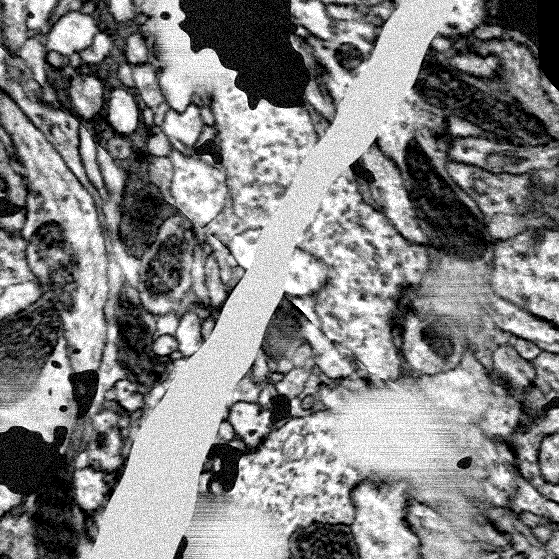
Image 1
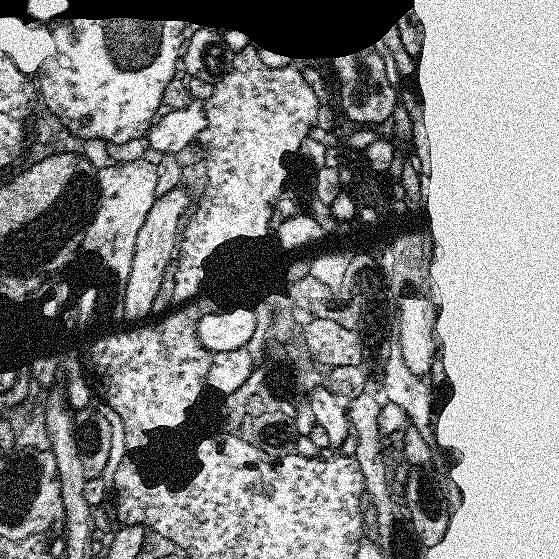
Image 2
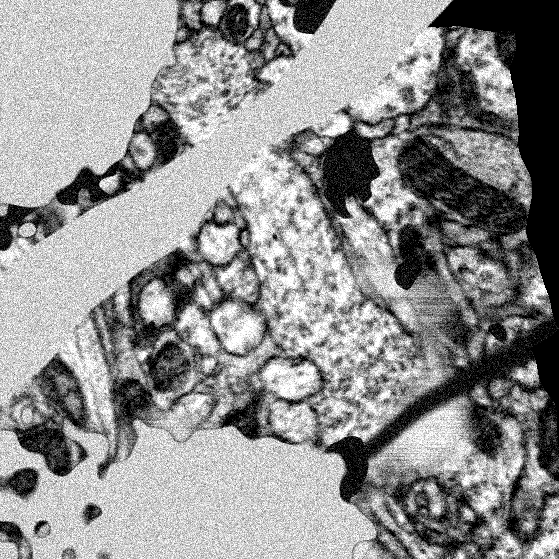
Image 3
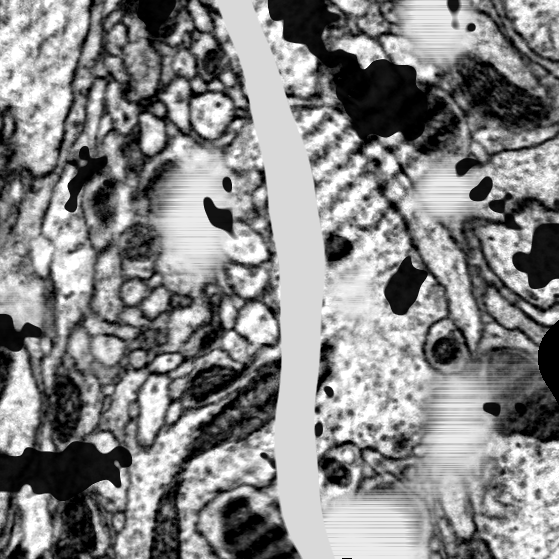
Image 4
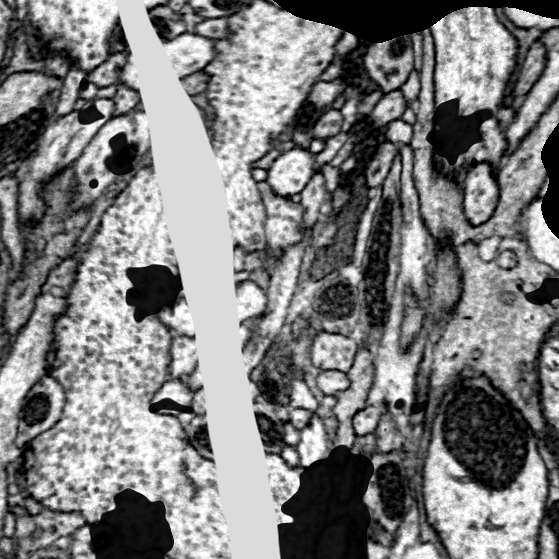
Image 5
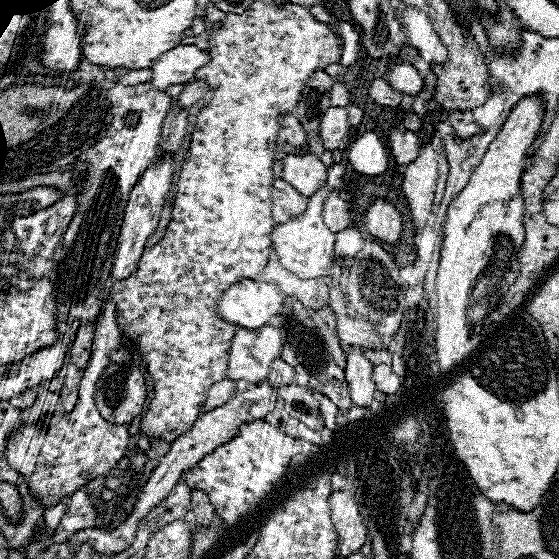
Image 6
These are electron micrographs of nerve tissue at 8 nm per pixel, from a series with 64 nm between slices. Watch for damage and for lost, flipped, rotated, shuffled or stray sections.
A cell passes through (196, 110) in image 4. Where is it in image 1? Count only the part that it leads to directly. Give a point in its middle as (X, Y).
(182, 131)

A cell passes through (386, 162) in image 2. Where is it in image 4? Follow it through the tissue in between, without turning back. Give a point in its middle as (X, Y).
(116, 40)

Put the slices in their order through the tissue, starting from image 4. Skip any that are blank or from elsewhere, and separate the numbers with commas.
4, 5, 2, 3, 6, 1

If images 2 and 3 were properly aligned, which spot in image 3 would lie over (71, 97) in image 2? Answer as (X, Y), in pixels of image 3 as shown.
(417, 68)

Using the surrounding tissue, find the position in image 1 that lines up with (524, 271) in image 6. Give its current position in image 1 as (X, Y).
(22, 264)

